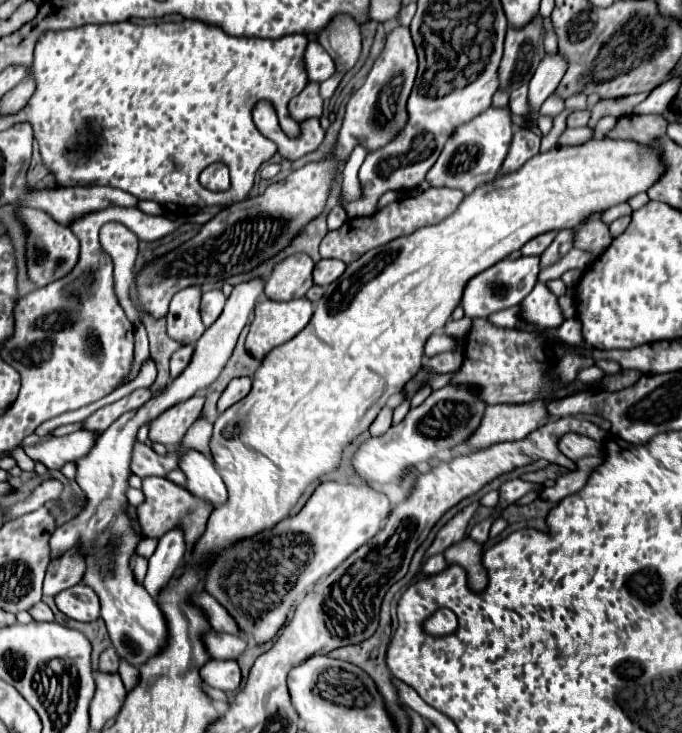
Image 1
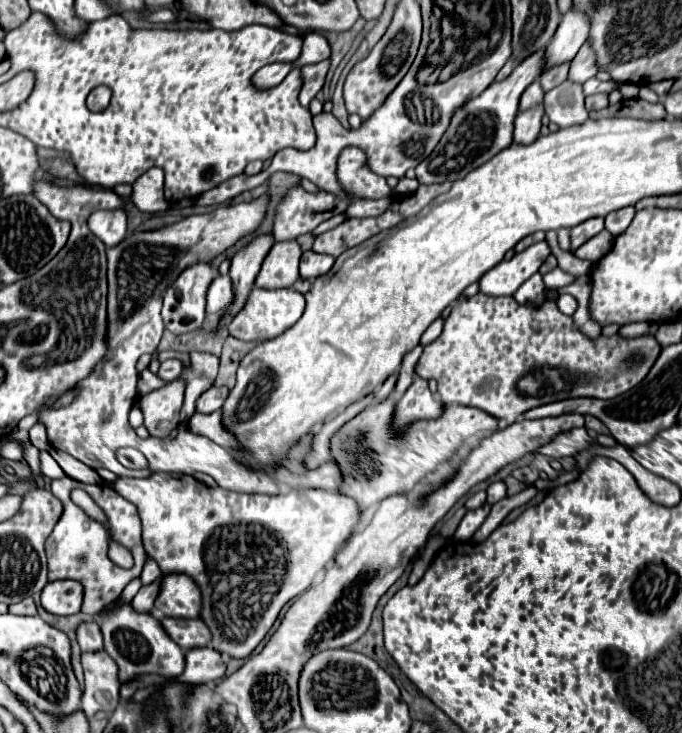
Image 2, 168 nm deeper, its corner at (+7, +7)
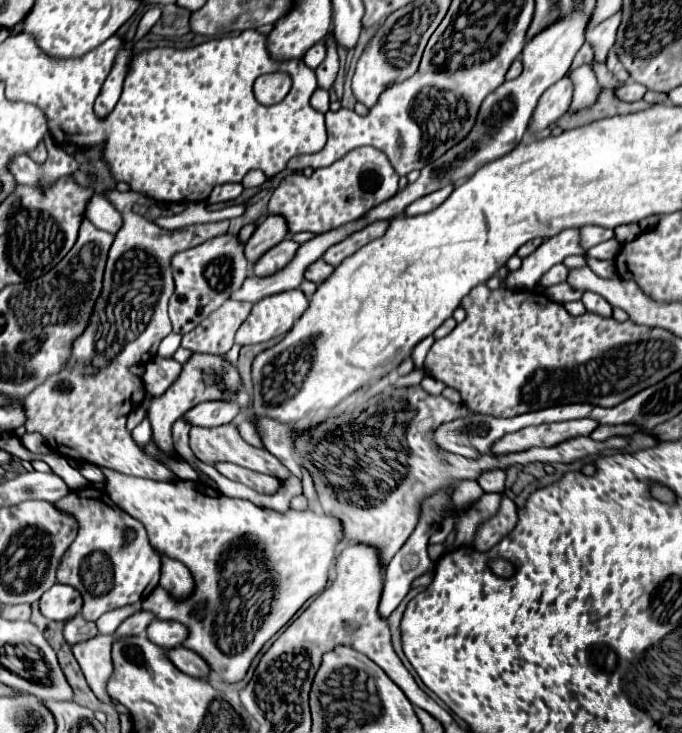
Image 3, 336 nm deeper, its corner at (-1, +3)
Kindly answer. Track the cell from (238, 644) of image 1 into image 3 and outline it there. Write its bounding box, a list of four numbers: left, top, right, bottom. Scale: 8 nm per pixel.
[147,620,189,648]

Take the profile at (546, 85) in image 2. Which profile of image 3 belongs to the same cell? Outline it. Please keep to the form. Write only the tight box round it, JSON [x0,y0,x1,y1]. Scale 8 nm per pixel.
[569,42,593,72]

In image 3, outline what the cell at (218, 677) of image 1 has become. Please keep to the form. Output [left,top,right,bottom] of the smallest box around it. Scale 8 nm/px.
[167,646,213,680]

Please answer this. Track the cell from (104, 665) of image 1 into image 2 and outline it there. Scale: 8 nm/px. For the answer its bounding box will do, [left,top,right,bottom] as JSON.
[77,622,103,652]

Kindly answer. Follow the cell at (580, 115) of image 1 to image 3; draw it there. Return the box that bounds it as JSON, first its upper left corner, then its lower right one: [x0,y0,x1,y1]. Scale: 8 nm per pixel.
[615,82,647,102]

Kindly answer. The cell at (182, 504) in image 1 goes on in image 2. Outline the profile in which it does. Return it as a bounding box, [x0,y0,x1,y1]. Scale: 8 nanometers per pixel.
[113,472,359,658]

